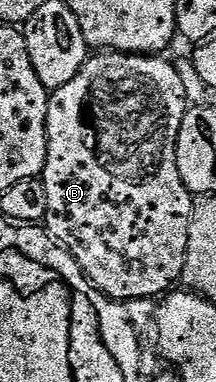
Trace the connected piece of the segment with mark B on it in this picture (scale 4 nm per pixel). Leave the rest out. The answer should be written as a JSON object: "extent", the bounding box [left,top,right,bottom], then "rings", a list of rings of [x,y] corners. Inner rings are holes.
{"extent":[40,52,196,304],"rings":[[[98,52],[95,56],[87,57],[80,72],[64,84],[64,88],[50,94],[48,104],[48,120],[46,121],[46,137],[48,138],[48,152],[46,166],[42,169],[40,179],[46,185],[48,194],[48,208],[44,219],[45,229],[49,237],[65,246],[75,260],[79,262],[87,278],[94,283],[95,288],[102,294],[107,294],[115,302],[129,304],[134,299],[157,299],[175,289],[174,285],[182,282],[184,264],[188,256],[188,240],[190,239],[190,225],[194,219],[196,209],[195,195],[180,180],[180,168],[176,168],[176,144],[180,136],[180,124],[184,120],[188,109],[186,89],[177,65],[166,56],[151,56],[148,54],[123,54],[121,52]]]}

